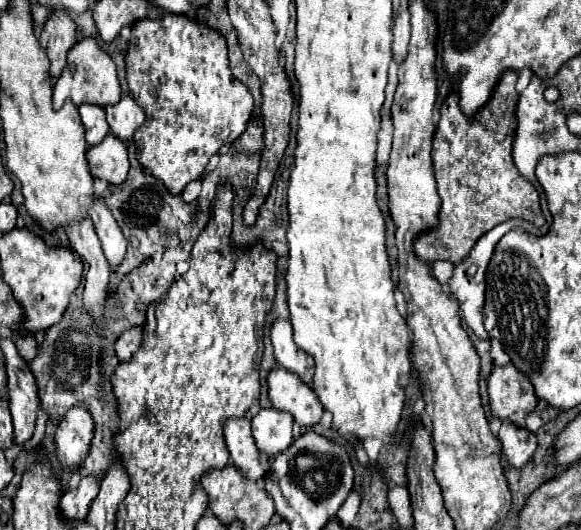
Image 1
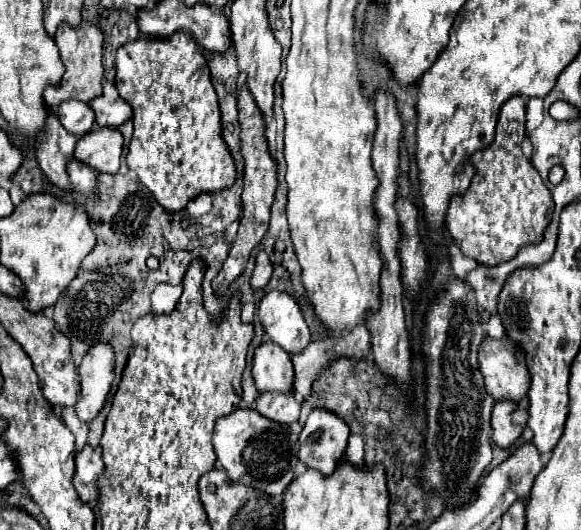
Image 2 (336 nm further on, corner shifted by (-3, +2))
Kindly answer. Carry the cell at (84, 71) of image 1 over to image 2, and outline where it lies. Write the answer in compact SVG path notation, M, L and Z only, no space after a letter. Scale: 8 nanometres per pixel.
M80 23L78 27L60 25L54 41L60 49L60 57L66 67L66 73L64 73L58 89L44 91L46 105L50 109L58 109L58 105L68 99L78 99L78 101L90 103L94 97L98 97L98 93L102 93L102 79L104 79L104 67L102 67L104 33L102 33L102 29L92 23Z

